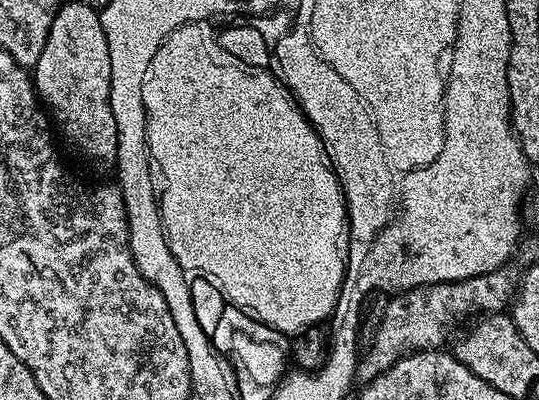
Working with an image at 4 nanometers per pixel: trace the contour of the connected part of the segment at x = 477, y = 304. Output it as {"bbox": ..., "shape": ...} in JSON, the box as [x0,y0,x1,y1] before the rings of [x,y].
{"bbox":[356,269,515,381],"shape":[[[509,269],[465,279],[461,283],[436,283],[394,294],[387,305],[383,323],[372,332],[374,343],[360,356],[356,378],[361,381],[374,379],[405,355],[440,348],[457,323],[463,322],[468,315],[477,317],[482,313],[504,312],[514,295],[515,275],[513,279]]]}

